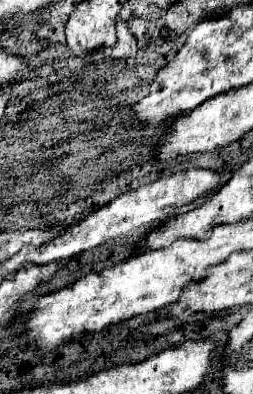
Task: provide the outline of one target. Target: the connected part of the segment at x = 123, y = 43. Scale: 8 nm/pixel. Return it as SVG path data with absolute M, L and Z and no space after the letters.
M121 20L116 23L116 32L117 42L115 47L103 47L101 50L104 55L113 59L127 59L133 57L138 50L137 40Z

